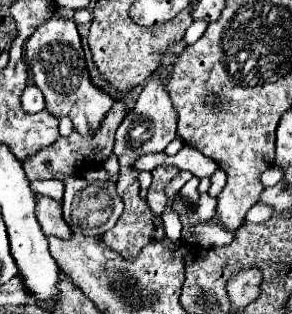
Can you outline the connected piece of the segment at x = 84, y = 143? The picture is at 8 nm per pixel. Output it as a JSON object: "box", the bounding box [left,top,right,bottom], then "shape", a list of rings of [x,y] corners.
{"box":[22,100,128,180],"shape":[[[116,100],[114,106],[108,110],[108,114],[104,116],[104,120],[100,122],[100,128],[94,130],[92,134],[78,134],[76,130],[70,132],[70,136],[60,136],[54,144],[42,148],[40,152],[28,156],[22,166],[24,172],[28,176],[28,180],[54,180],[56,174],[64,174],[64,176],[76,176],[76,178],[84,178],[84,174],[90,168],[102,166],[110,156],[112,156],[112,136],[116,132],[116,128],[120,126],[120,122],[126,118],[128,108],[124,104],[124,100]]]}

